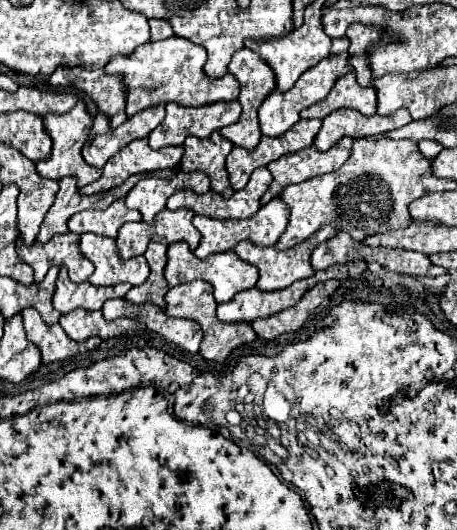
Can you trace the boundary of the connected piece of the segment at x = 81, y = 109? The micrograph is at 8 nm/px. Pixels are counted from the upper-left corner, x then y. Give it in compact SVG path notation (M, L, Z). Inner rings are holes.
M78 100L76 106L74 106L74 110L66 112L66 114L46 114L44 126L46 126L48 134L52 136L54 144L52 144L50 158L42 160L42 162L36 162L38 174L42 178L60 180L64 176L76 176L78 178L78 186L82 188L82 186L86 186L90 182L96 182L102 176L100 168L94 168L94 166L86 164L86 160L82 158L82 146L86 144L88 134L90 134L90 126L92 126L92 116L88 114L88 108L86 108L84 100Z

